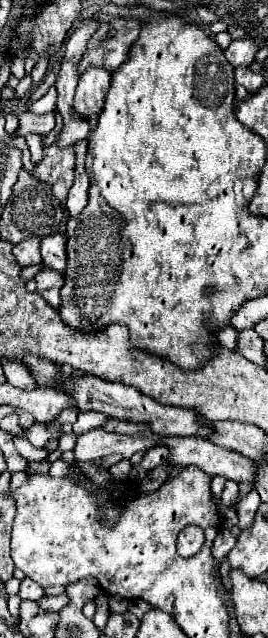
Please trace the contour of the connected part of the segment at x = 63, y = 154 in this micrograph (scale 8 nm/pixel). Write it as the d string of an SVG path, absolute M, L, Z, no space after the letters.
M54 141L52 145L44 145L44 157L40 163L34 163L32 177L46 181L52 187L54 197L60 203L66 203L66 195L74 179L74 163L74 147L58 147Z

